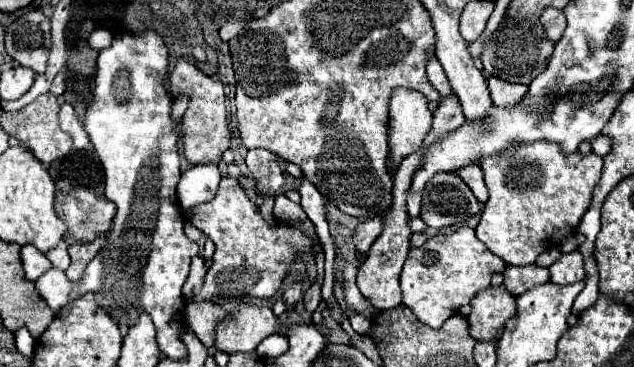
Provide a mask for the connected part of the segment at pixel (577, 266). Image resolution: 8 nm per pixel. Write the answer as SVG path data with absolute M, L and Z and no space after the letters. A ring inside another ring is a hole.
M578 250L562 254L548 270L550 270L550 280L554 284L574 284L584 280L584 266Z

